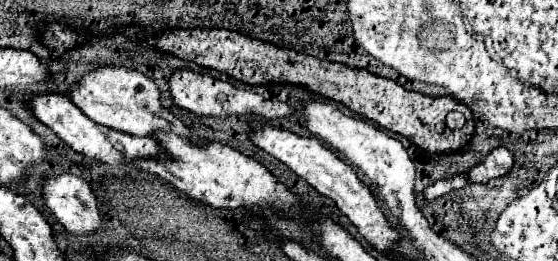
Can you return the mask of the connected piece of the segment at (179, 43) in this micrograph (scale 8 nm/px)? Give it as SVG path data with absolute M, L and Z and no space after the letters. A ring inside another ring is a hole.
M173 30L173 32L165 32L159 38L145 38L151 46L155 46L157 50L169 52L177 58L195 62L203 68L211 68L223 74L229 74L231 78L251 84L251 86L259 86L259 84L293 84L293 86L301 86L309 92L321 94L329 100L341 102L347 108L351 108L353 112L377 122L379 126L393 130L397 134L403 134L405 138L409 138L413 144L417 144L419 148L431 152L431 154L441 154L441 152L455 152L461 146L467 146L467 142L471 140L473 134L473 118L471 112L461 106L459 102L455 104L455 100L451 96L441 96L441 98L431 98L431 96L423 96L419 92L407 92L399 82L371 74L369 70L363 68L351 68L339 62L327 62L327 60L319 60L307 54L299 54L295 50L287 50L287 48L279 48L275 44L267 44L249 36L243 36L239 32L231 32L231 30ZM457 106L457 110L465 112L465 126L459 128L457 132L447 128L445 124L445 116L449 112L453 112Z

